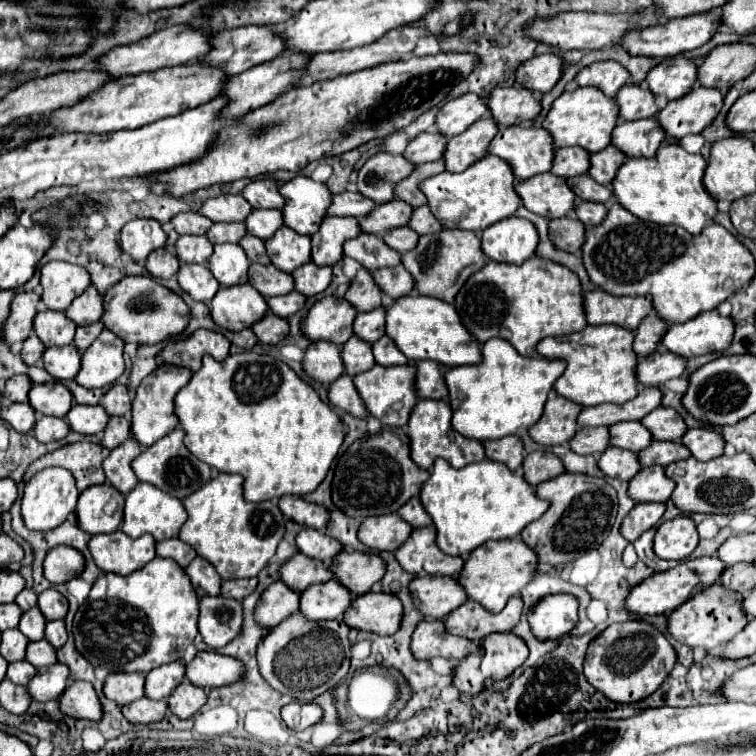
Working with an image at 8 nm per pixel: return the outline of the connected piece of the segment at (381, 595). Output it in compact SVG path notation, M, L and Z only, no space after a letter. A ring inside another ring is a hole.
M367 592L355 598L345 612L347 626L379 636L397 632L399 620L403 620L403 604L397 596L391 596L391 592Z

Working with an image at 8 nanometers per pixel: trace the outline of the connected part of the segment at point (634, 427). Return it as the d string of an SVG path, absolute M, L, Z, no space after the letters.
M619 422L609 426L611 432L611 444L617 448L625 448L631 452L639 452L643 448L647 448L647 444L651 444L651 432L647 432L647 428L643 428L641 422Z

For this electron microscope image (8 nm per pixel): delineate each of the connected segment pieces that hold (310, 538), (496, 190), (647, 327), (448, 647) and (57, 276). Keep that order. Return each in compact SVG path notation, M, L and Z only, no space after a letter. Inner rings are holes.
M303 528L297 536L297 548L309 558L331 562L343 550L343 544L321 530Z
M491 154L463 172L443 172L427 178L421 184L421 190L429 200L427 204L431 206L431 212L445 228L483 232L487 226L513 216L521 206L519 196L515 196L515 176L511 176L511 166L507 160L499 160L499 156Z
M651 312L647 318L643 318L635 332L635 342L633 342L635 354L639 358L643 358L643 356L649 356L651 352L655 352L661 336L663 336L663 332L667 332L667 328L669 328L669 324L663 324L663 320L659 320L659 316L655 316L655 312Z
M421 620L413 632L411 650L419 660L431 660L435 656L463 660L475 650L475 642L451 636L443 628L443 620Z
M49 262L41 268L41 300L49 310L65 312L69 304L85 292L91 276L85 268L69 262Z

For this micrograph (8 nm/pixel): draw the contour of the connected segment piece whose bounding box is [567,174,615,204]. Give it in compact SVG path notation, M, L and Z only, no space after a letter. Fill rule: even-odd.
M583 174L583 176L575 176L567 180L569 186L573 188L573 192L577 192L577 196L581 200L591 200L591 202L611 202L615 196L611 196L611 188L597 184L595 180L591 180L591 176Z

